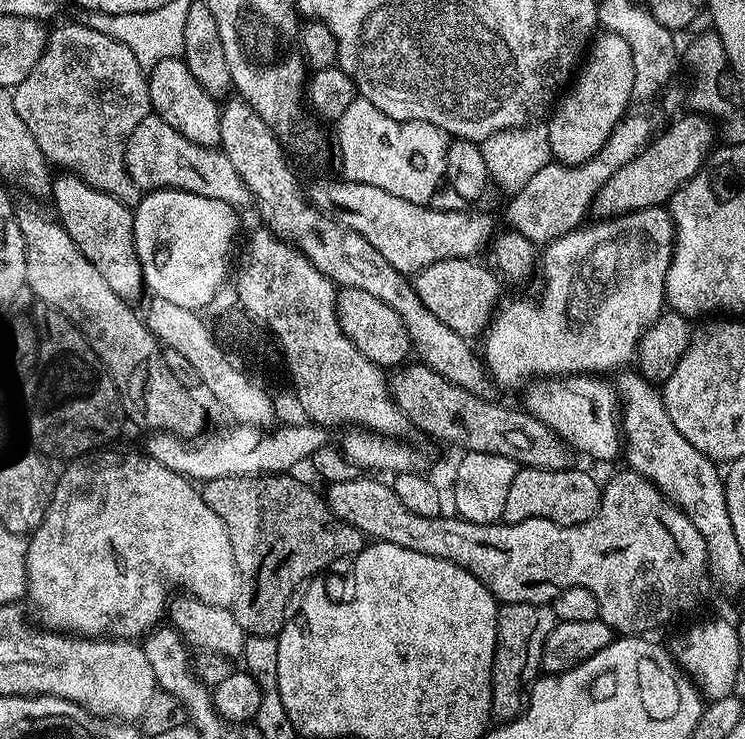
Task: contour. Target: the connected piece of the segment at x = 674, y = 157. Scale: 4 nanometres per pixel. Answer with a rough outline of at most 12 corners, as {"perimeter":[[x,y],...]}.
{"perimeter":[[678,117],[610,174],[593,217],[658,208],[704,165],[713,121]]}

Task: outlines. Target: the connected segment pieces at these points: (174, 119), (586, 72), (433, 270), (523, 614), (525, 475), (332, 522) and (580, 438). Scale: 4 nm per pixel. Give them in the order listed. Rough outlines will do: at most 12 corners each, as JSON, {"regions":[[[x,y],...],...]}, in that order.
{"regions":[[[182,58],[147,73],[152,112],[182,138],[215,148],[217,97]],[[597,31],[546,120],[553,157],[600,152],[634,100],[622,34]],[[472,258],[421,268],[422,306],[473,338],[493,317],[498,276]],[[501,603],[492,716],[520,715],[550,630],[551,604]],[[573,466],[521,467],[503,523],[586,522],[602,484]],[[292,474],[203,481],[249,636],[366,537]],[[592,374],[536,378],[527,412],[577,453],[622,452],[615,387]]]}

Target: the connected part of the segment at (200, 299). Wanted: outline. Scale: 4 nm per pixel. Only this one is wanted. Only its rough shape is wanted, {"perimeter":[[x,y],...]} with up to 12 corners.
{"perimeter":[[145,191],[132,241],[155,299],[204,309],[226,280],[236,212]]}

